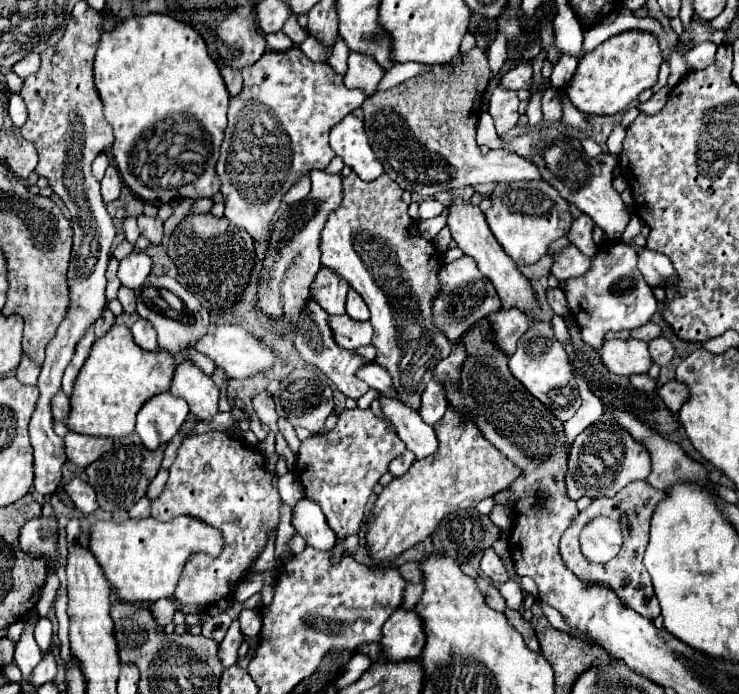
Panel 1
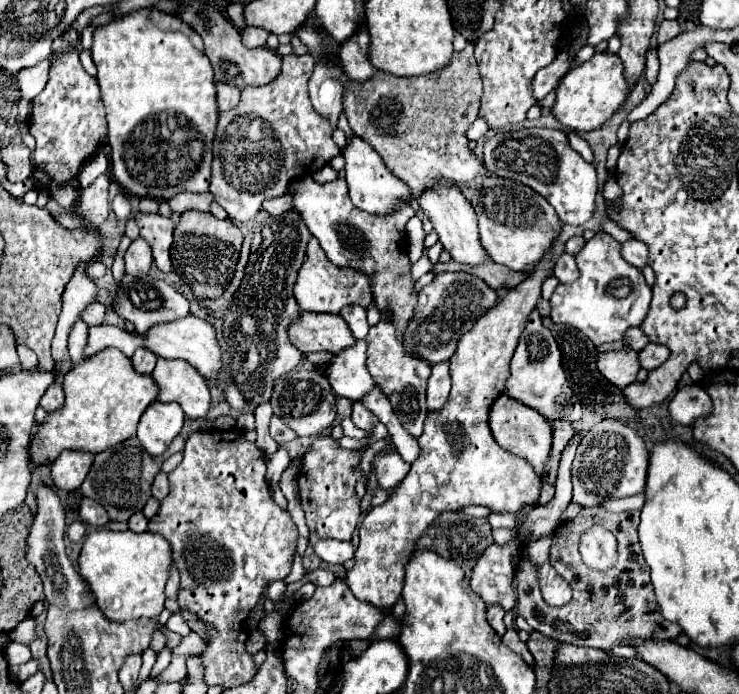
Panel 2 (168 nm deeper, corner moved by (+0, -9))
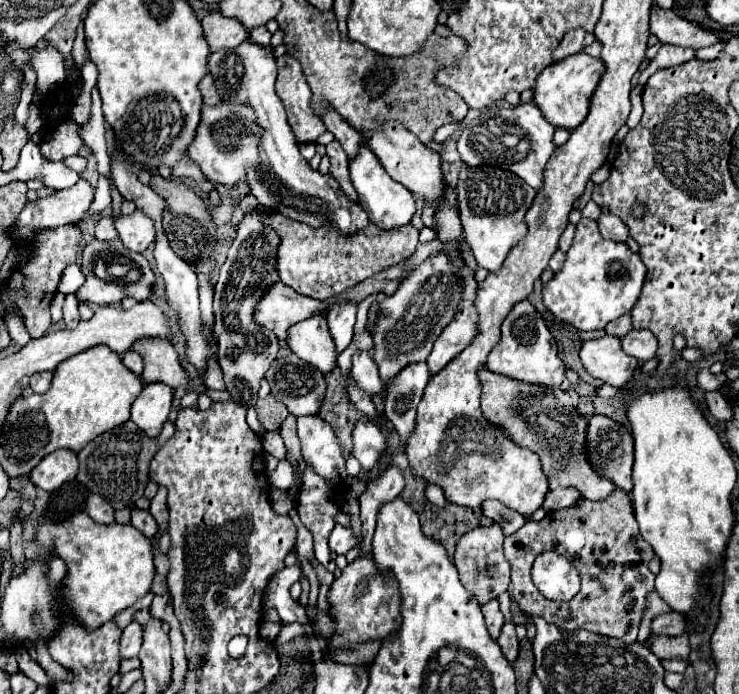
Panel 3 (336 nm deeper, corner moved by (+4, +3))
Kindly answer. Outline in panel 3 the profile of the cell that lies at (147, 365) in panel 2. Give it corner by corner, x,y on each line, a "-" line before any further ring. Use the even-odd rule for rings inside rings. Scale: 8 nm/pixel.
128,350
128,352
124,352
122,354
122,362
126,364
126,368
130,368
134,374
142,374
142,370
144,370
144,364
142,364
142,356
138,354
138,352
134,352
134,350

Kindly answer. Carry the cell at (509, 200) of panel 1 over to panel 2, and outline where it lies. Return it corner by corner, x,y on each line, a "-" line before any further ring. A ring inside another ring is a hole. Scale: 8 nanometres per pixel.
486,176
482,180
482,188
470,196
470,204
478,216
482,248
496,264
502,264
514,272
524,272
536,264
560,234
562,224
554,208
532,188
514,180

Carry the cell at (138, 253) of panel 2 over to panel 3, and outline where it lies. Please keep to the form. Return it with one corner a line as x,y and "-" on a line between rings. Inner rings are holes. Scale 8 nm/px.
132,212
130,216
120,216
114,222
120,240
132,252
144,252
154,242
154,222
142,212

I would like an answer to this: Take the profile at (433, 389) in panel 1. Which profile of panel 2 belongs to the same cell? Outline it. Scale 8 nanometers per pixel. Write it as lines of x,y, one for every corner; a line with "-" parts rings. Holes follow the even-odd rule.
448,360
434,364
432,366
432,374
428,378
428,408
430,410
438,410
444,406
446,398
450,392
450,368
448,368

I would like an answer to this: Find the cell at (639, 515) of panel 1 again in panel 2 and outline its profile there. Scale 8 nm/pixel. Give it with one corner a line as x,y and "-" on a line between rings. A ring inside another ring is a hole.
594,506
594,508
582,508
576,518
562,522
554,532
554,540
550,546
550,564
564,576
566,582
570,582
574,598
570,600
570,604
562,608
550,608
540,594
538,570
526,556
520,556
520,562
516,566
516,598
518,598
516,612
544,636
578,646
610,650
614,646
626,646
632,644
634,640
648,640
648,638
676,642
676,638
682,634
682,628
678,624
664,620
658,610
654,588
650,582
650,568
646,566
638,542
638,532
636,532
638,520
640,520
640,510
610,514
-
594,524
614,532
618,540
616,566
608,568
606,572
590,570
582,562
578,552
580,536

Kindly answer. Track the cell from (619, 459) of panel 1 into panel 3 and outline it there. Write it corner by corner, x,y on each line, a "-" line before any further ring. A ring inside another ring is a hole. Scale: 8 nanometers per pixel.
596,414
588,420
586,428
586,454
590,460
590,466
598,472
602,478
610,478
616,488
622,488
626,492
632,492
632,462
634,462
634,438
632,434
616,420

